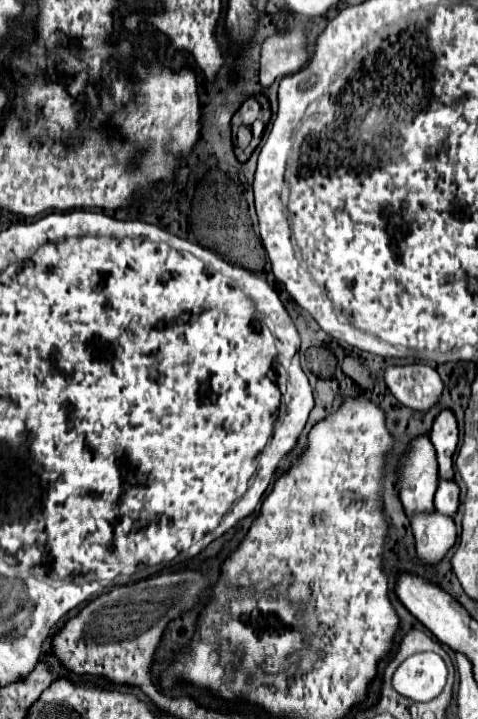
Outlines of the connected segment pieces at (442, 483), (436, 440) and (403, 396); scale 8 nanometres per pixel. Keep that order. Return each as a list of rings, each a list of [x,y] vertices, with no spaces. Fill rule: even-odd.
[[[439,477],[439,485],[437,485],[437,493],[435,493],[435,509],[453,517],[457,511],[457,505],[459,505],[457,483]]]
[[[443,409],[435,417],[429,437],[437,451],[439,475],[447,475],[447,479],[453,479],[453,453],[459,441],[459,431],[457,431],[457,421],[451,409]]]
[[[423,363],[389,365],[383,379],[399,403],[417,411],[427,411],[443,393],[439,373]]]

